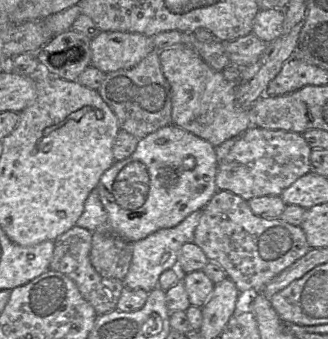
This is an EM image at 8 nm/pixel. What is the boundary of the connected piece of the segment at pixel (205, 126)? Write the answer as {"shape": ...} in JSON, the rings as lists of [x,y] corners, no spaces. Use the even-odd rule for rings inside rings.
{"shape":[[[173,46],[159,51],[162,71],[172,90],[172,124],[208,141],[214,147],[242,134],[252,125],[251,109],[240,109],[235,102],[236,82],[226,78],[223,71],[212,69],[192,48]]]}

